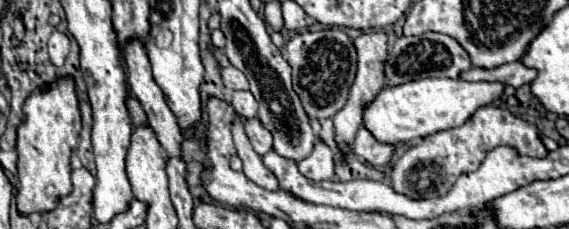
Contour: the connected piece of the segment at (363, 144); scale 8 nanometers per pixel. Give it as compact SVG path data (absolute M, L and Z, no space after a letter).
M360 127L356 133L356 143L354 143L354 153L364 159L366 163L378 167L378 165L386 165L392 155L396 151L396 145L390 143L378 143L370 131L366 131L366 127Z

